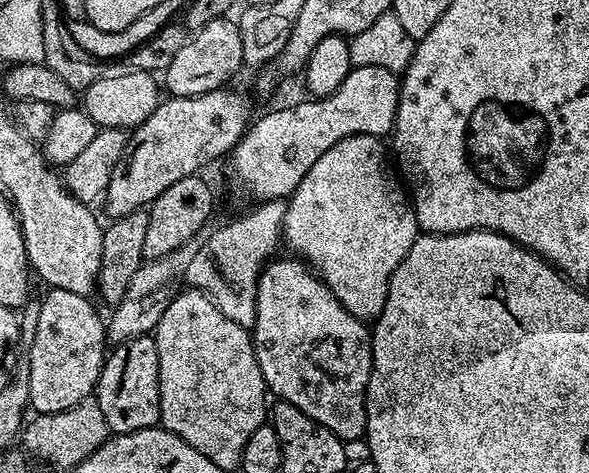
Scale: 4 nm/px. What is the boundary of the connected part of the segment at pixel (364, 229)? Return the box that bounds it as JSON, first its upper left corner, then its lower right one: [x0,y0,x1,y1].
[281,135,421,321]

